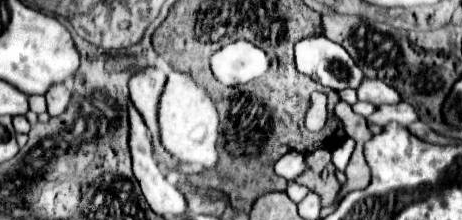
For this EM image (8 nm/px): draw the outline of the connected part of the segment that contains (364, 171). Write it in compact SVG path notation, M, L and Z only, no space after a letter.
M365 131L363 135L357 137L357 145L355 145L355 151L351 155L351 161L345 169L345 175L347 175L347 183L345 183L345 191L353 191L353 189L365 189L371 181L371 169L365 161L365 155L363 155L363 145L371 139L373 135L369 131Z

